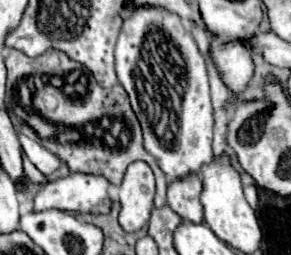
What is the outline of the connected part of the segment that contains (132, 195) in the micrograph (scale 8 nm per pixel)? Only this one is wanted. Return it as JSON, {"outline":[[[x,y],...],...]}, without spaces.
{"outline":[[[134,161],[128,165],[124,181],[120,185],[120,225],[124,231],[138,231],[148,223],[154,207],[156,181],[146,161]]]}

